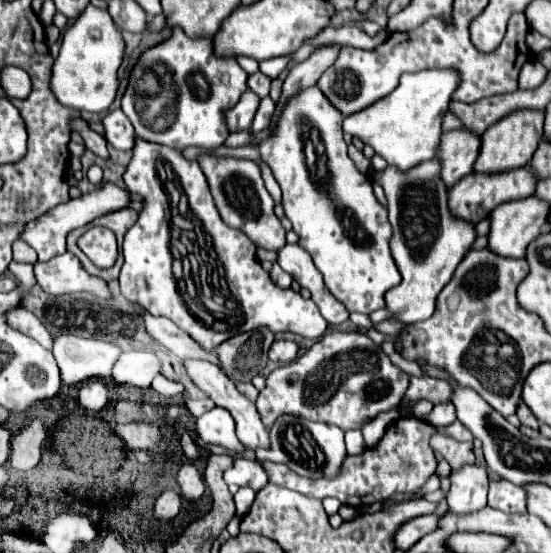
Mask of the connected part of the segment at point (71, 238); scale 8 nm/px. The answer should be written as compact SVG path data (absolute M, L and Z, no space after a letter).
M76 228L76 230L72 230L68 236L66 236L66 248L68 248L68 252L74 252L76 256L82 256L82 252L78 250L78 246L76 246L76 240L78 240L78 236L82 236L86 232L86 228Z

